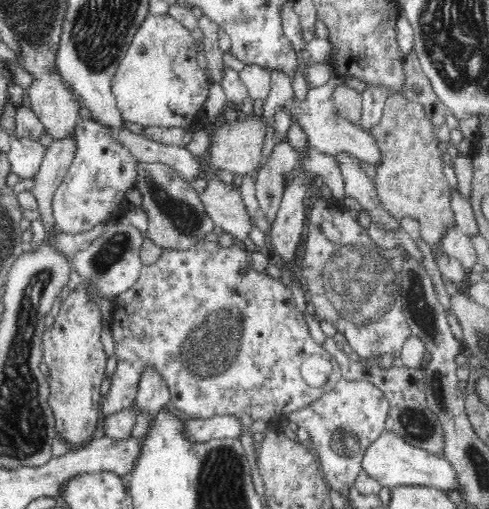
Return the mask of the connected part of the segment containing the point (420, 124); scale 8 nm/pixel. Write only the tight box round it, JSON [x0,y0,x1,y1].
[370,94,456,250]

